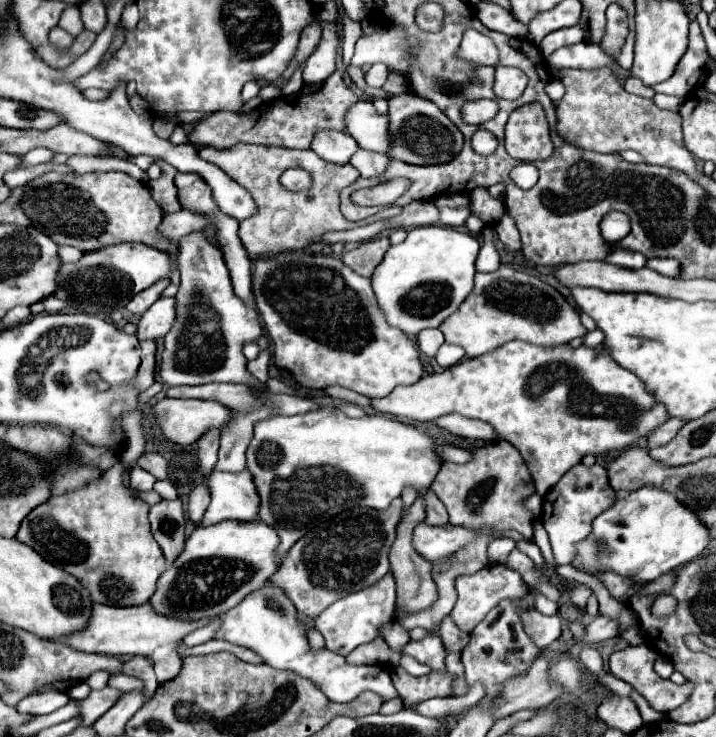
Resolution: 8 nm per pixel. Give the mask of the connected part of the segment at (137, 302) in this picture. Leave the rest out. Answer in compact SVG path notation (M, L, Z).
M161 279L161 281L153 283L149 289L137 293L137 297L133 297L133 301L129 301L127 309L129 309L131 313L139 313L139 315L145 313L145 311L147 311L147 309L161 297L161 291L163 291L169 283L171 283L169 279Z

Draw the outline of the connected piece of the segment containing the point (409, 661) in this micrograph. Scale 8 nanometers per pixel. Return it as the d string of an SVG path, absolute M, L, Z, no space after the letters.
M403 655L401 657L401 661L399 661L399 665L407 671L407 673L411 673L411 675L429 675L433 669L429 669L429 665L423 665L423 663L419 663L419 661L415 661L413 657L409 657L409 655Z

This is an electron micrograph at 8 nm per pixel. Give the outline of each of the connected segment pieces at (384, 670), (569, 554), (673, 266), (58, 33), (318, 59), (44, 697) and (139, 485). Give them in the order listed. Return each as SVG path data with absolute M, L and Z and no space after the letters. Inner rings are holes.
M265 581L265 585L261 589L257 589L257 593L249 593L249 597L245 597L245 601L241 601L241 605L237 605L237 607L229 609L229 613L225 613L223 625L215 633L215 639L225 639L229 643L253 649L255 653L259 653L265 659L267 665L271 665L275 669L291 669L291 671L299 673L301 677L309 677L313 683L317 683L323 689L323 693L331 701L337 701L337 703L349 703L349 701L357 699L363 691L373 691L379 697L383 697L383 701L399 697L391 683L389 665L355 667L355 665L347 665L341 655L331 653L327 649L313 653L309 649L305 631L301 629L301 623L297 619L297 609L289 601L289 597L285 597L285 591L277 589L269 581Z
M583 463L573 465L569 473L561 477L561 481L545 495L541 521L549 533L549 543L555 555L555 563L573 563L573 553L577 541L583 541L589 535L591 521L605 509L609 509L617 501L615 491L609 485L605 467L599 465L599 471L585 471Z
M649 259L647 267L667 277L677 277L677 273L681 273L681 263L673 259Z
M53 27L53 29L49 31L49 41L51 41L55 47L65 49L65 47L71 45L73 35L71 35L71 33L65 33L61 27Z
M321 23L323 35L321 45L306 61L303 71L304 83L321 83L335 71L335 47L337 47L337 25Z
M47 691L47 693L25 697L17 705L17 711L23 713L23 715L45 715L45 713L53 713L55 709L59 709L59 707L63 707L67 703L69 703L69 695L67 693Z
M139 465L131 467L129 471L129 487L131 489L137 489L137 491L151 491L155 479L151 473L147 473L145 469L141 469Z

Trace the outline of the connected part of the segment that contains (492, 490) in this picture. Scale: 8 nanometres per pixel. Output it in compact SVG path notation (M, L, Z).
M493 441L473 449L471 461L465 465L443 463L431 491L445 503L449 523L453 525L467 529L505 529L503 519L513 519L515 531L519 531L525 539L533 537L533 515L529 509L525 509L525 499L535 493L535 485L523 463L523 457L509 441Z

